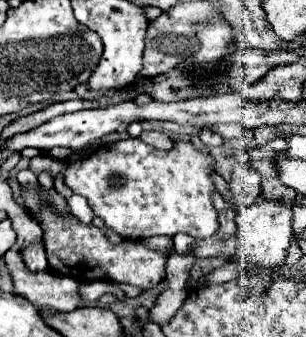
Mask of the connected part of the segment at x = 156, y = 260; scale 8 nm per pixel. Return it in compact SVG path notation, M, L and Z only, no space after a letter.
M37 184L37 192L41 196L41 210L31 216L43 228L43 244L53 274L71 274L77 280L82 277L86 282L119 282L115 278L121 278L123 282L119 284L131 284L143 290L149 290L165 280L165 264L169 254L151 250L143 240L121 240L119 244L113 244L103 230L93 224L79 222L79 218L67 210L67 198L63 198L55 188L43 188Z

